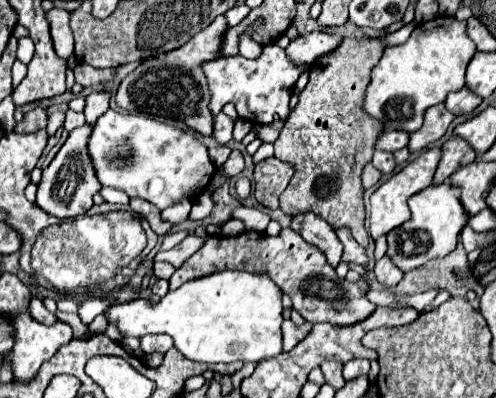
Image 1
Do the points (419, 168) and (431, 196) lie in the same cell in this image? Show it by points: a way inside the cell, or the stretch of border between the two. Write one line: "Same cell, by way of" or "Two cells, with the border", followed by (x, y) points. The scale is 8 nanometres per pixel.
Two cells, with the border (386, 236), (392, 229), (403, 225), (410, 219), (411, 211), (407, 204), (408, 199), (433, 184)

